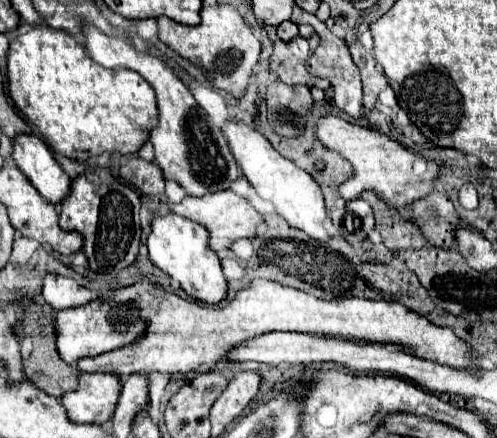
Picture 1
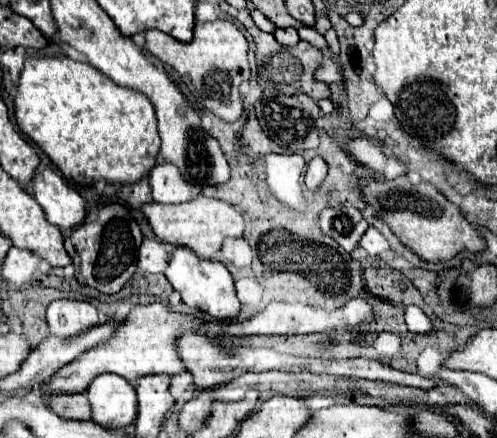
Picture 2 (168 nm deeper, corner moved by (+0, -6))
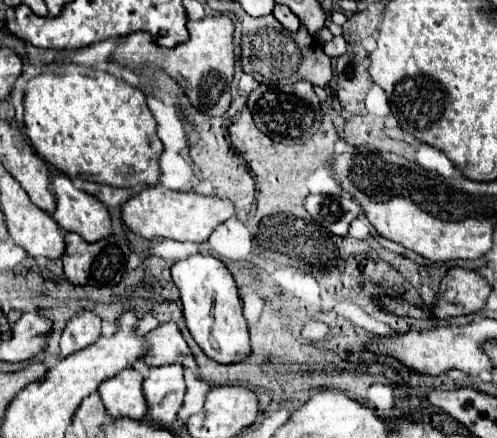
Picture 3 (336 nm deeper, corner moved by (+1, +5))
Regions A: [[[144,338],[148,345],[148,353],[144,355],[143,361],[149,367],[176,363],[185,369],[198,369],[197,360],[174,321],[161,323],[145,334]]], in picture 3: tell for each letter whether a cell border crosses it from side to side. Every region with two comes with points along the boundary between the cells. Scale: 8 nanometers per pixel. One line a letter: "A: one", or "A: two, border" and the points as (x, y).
A: one

